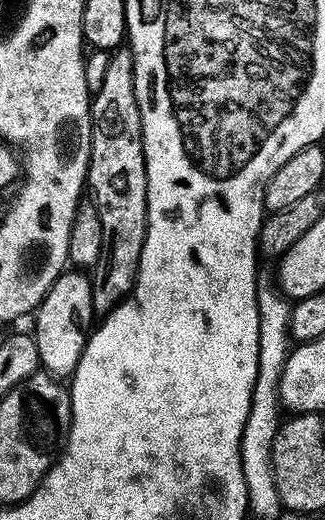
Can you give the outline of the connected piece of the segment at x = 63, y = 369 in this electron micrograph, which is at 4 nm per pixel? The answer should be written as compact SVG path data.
M64 271L36 311L34 319L36 322L33 337L38 346L40 365L46 373L60 380L74 377L96 318L94 281L82 271Z

